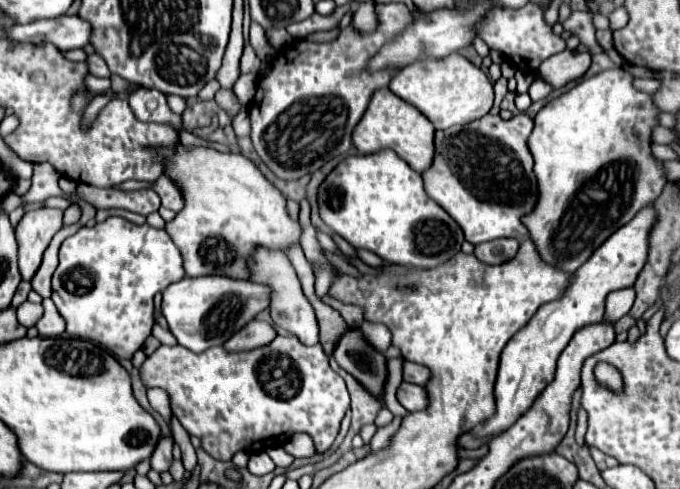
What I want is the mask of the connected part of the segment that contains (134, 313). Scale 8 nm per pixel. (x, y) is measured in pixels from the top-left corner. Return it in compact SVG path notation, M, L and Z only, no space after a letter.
M110 216L92 228L80 228L74 236L68 236L62 242L60 264L52 276L52 300L66 320L65 333L68 338L89 340L118 358L132 358L152 334L154 296L182 278L182 256L166 230L156 230L148 224L136 226L120 216Z

